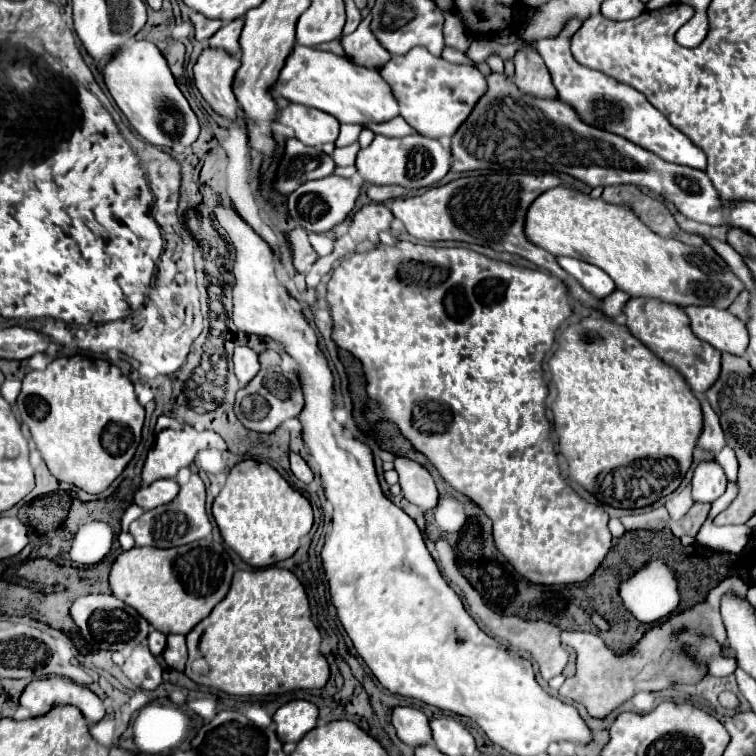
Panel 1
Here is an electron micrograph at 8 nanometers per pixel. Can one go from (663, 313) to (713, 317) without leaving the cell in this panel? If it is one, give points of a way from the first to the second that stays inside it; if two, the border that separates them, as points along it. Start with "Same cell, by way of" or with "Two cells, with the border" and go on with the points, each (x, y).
Two cells, with the border (683, 308), (685, 314), (689, 317), (695, 336), (699, 340), (704, 340), (711, 344), (711, 346), (715, 346), (722, 353)

